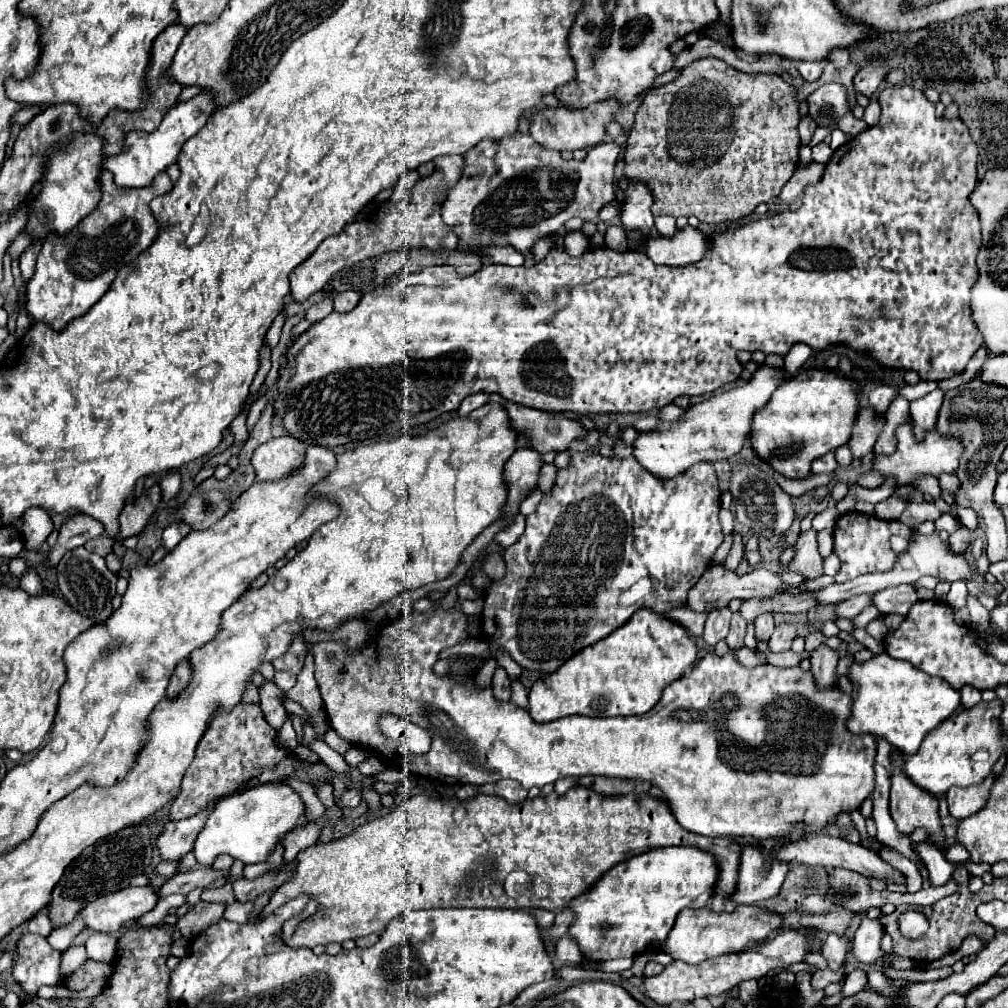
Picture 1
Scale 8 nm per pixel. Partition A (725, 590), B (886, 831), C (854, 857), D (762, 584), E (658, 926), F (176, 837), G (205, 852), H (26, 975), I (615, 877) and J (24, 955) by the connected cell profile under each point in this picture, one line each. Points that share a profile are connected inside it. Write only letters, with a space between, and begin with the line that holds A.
A D
B
C
E I
F
G
H J

